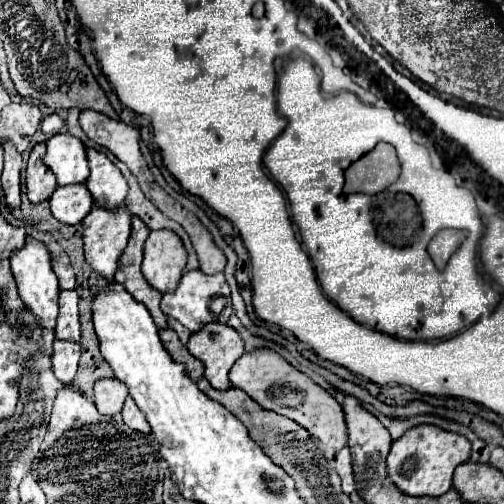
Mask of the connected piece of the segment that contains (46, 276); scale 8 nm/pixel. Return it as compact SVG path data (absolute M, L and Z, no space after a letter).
M27 238L23 248L11 252L11 260L9 262L11 262L11 272L13 272L17 288L19 288L19 296L25 302L25 306L31 308L39 316L43 328L55 328L59 284L57 284L57 276L55 276L55 272L51 268L51 254L49 254L45 242Z

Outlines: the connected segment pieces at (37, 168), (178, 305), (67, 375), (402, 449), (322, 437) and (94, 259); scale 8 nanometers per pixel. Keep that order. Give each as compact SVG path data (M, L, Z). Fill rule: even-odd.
M39 142L33 146L29 162L27 162L27 198L31 202L41 202L41 200L49 200L53 190L57 188L55 176L53 172L43 164L43 156L45 156L45 144Z
M199 268L197 270L189 270L189 272L183 272L179 284L177 284L177 290L169 292L169 294L163 294L161 298L161 310L165 316L171 316L175 320L179 320L185 328L189 328L191 332L197 332L201 330L207 322L213 322L213 320L221 320L221 322L227 322L229 314L231 314L231 298L229 298L229 284L225 280L225 274L219 272L215 276L207 276L205 272L201 272ZM213 296L225 296L227 298L227 304L223 308L223 312L217 316L211 312L209 308L209 300Z
M55 338L51 362L53 362L53 372L61 382L71 382L75 378L79 358L81 358L79 344Z
M419 424L403 432L387 456L389 478L409 496L441 496L451 488L451 476L457 464L469 460L471 444L465 436L447 432L433 424Z
M255 348L251 352L245 352L231 368L229 380L233 386L245 390L255 402L259 402L263 408L273 410L281 416L287 416L307 428L313 438L317 438L321 444L331 446L333 450L339 450L347 444L347 426L341 404L319 384L315 384L307 374L293 368L283 356L269 348Z
M93 206L81 224L85 226L83 240L89 266L113 284L115 272L119 270L119 258L127 246L131 214L127 210L113 214L107 208Z

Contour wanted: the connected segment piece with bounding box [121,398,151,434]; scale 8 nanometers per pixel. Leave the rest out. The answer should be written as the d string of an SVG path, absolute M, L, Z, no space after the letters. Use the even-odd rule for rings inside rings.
M127 398L125 400L125 406L123 406L123 422L129 426L129 428L133 428L133 430L137 430L137 432L151 432L151 426L147 424L147 420L145 420L145 414L137 408L137 404L133 402L133 398Z

